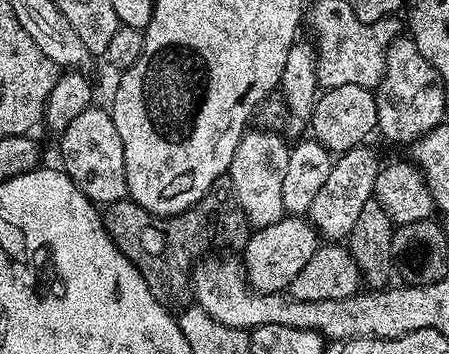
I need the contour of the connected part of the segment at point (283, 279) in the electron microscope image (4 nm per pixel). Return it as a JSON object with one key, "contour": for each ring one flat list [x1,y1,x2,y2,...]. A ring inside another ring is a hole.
{"contour":[[285,214,284,218,274,221,274,225,255,228,248,236,248,243,242,248,244,271,248,274,248,283,264,295,287,292,288,286,298,277,298,273,314,257,318,246,315,227,307,218]]}

